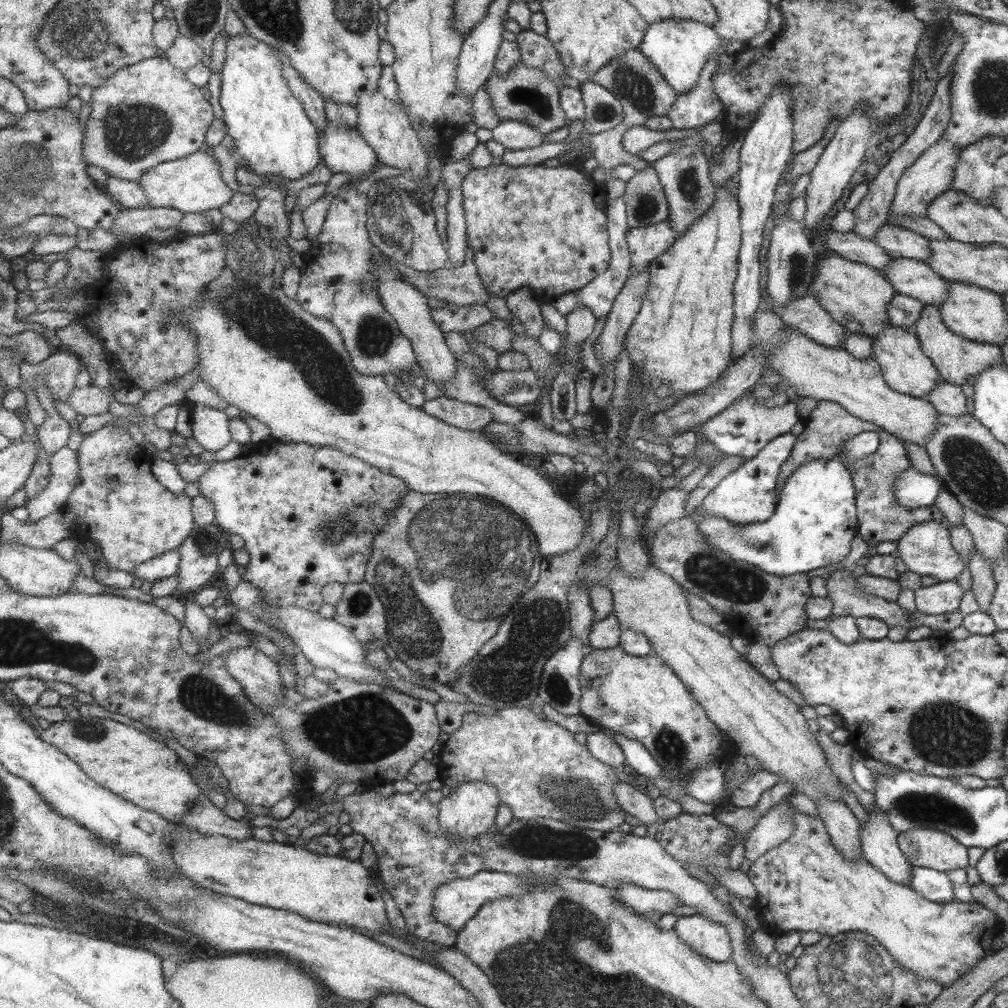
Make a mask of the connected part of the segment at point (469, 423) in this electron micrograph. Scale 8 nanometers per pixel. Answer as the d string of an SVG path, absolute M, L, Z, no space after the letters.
M445 395L424 401L421 410L444 424L467 431L479 431L484 421L491 419L491 413L481 405L459 402Z

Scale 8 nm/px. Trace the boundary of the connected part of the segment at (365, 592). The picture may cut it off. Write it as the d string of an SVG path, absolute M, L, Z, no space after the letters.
M364 580L343 585L341 598L334 604L332 619L354 633L361 644L385 638L385 606L374 588Z

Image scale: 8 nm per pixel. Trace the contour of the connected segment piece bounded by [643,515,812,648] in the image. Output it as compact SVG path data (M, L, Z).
M688 515L664 524L643 540L650 564L671 576L683 590L705 600L717 614L721 613L727 627L750 643L772 647L778 640L805 628L806 602L812 596L806 573L771 576L766 572L733 561L727 553L711 548L698 532L697 520Z

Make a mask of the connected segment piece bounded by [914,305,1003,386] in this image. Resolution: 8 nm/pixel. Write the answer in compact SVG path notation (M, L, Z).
M923 305L914 325L914 334L920 341L920 347L925 355L929 356L930 360L933 361L941 382L961 386L963 382L968 382L968 376L975 378L987 367L994 367L999 363L1003 365L1001 348L997 345L976 343L967 340L966 337L952 333L946 327L942 315L935 305Z

